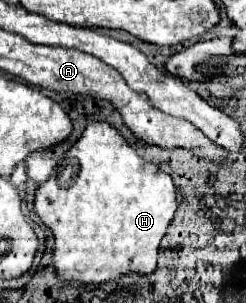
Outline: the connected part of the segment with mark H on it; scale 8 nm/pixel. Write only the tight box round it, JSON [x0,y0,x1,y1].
[35,122,177,284]

